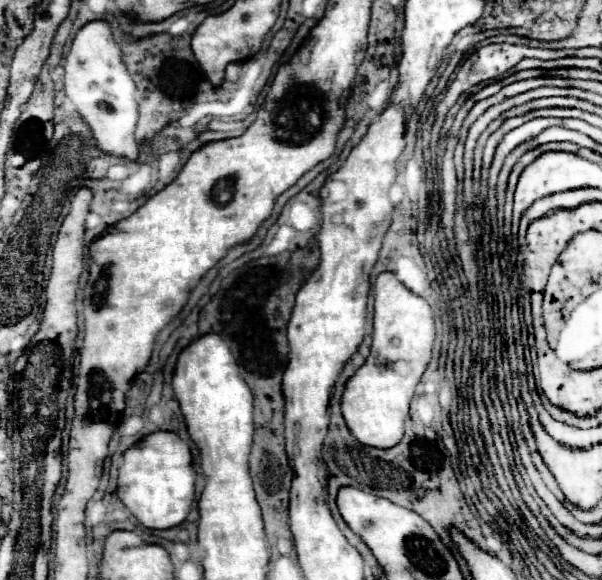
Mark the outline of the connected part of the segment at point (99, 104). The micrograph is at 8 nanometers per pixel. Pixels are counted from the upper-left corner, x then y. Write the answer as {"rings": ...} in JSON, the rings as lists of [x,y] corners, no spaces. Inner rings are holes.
{"rings":[[[92,20],[84,24],[66,56],[64,90],[80,116],[90,124],[98,148],[130,160],[138,158],[138,144],[134,138],[138,122],[136,84],[122,60],[122,50],[116,44],[110,24],[106,20]]]}

